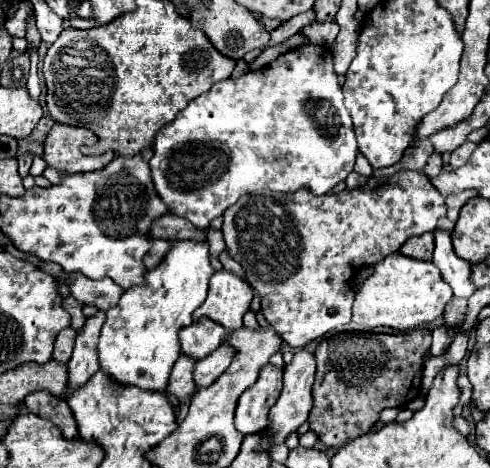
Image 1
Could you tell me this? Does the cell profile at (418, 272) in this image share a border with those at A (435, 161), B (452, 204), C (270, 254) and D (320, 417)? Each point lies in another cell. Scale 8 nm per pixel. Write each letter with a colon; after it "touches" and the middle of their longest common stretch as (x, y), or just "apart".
A: apart
B: apart
C: touches (352, 304)
D: touches (412, 328)

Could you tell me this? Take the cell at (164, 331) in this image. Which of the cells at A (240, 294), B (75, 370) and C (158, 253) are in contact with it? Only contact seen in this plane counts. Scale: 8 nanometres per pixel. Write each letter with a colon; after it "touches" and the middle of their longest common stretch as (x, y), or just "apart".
A: touches (204, 298)
B: touches (97, 342)
C: touches (162, 260)

